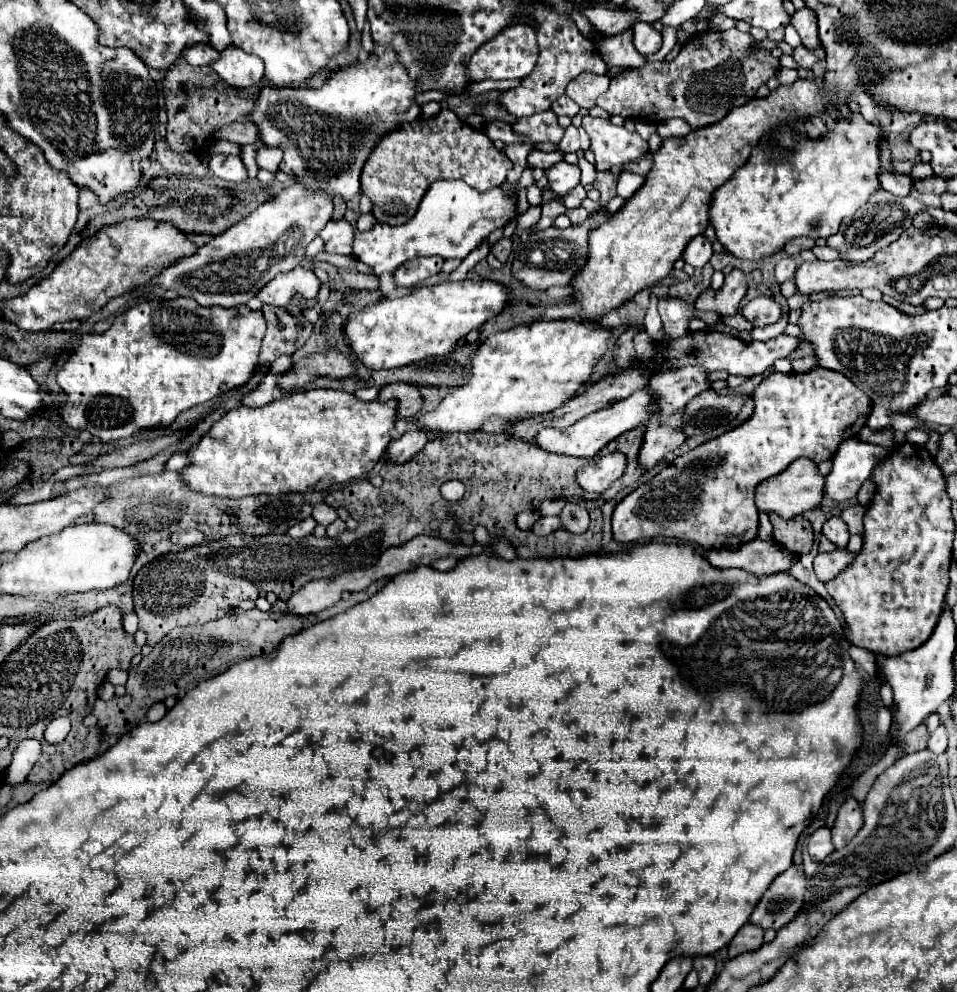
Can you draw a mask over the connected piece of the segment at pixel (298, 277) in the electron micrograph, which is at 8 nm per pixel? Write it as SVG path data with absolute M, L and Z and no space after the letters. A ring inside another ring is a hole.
M296 266L294 270L278 274L274 280L270 280L270 284L266 284L256 294L256 298L264 304L284 308L290 304L294 294L302 294L306 300L312 300L316 298L318 290L320 290L320 280L314 276L314 272Z

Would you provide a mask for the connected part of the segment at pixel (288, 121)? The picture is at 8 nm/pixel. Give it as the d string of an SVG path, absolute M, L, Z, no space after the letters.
M386 48L382 54L372 52L364 62L334 70L320 88L262 86L254 98L256 108L246 120L258 128L258 142L262 146L280 148L284 152L280 162L282 172L292 174L308 188L326 192L332 200L340 196L344 202L350 202L360 194L360 174L376 144L390 132L398 130L402 122L416 122L422 116L422 106L414 104L416 96L416 80L412 80L406 66L398 62L396 52Z

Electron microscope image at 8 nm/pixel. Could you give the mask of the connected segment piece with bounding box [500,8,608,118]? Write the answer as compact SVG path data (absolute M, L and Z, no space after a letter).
M538 8L534 20L540 24L536 30L538 46L540 46L540 56L538 64L534 66L534 72L522 80L520 86L508 90L502 98L500 104L512 112L514 116L532 116L536 112L550 110L550 104L564 94L564 88L570 80L574 80L582 72L594 72L594 74L606 74L606 64L598 54L598 48L592 40L584 38L580 30L576 28L572 18L564 16L554 16L554 12L546 12L546 8Z

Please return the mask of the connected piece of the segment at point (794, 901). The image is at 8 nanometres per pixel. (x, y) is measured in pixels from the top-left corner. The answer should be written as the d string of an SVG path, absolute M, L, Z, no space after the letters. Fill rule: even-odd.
M792 866L790 870L776 876L770 888L764 892L756 904L750 922L766 928L782 928L794 918L794 912L802 906L802 892L806 890L806 878L802 866Z

